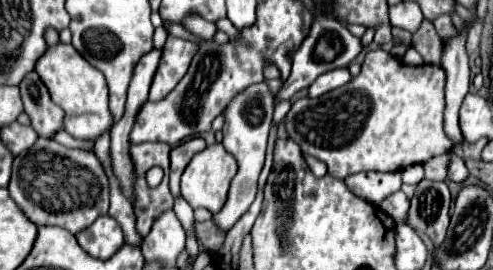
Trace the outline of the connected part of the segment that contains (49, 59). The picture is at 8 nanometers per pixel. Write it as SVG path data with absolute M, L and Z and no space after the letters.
M59 41L57 45L47 47L45 55L37 59L35 71L45 83L53 103L57 103L65 111L65 131L71 133L73 137L97 139L113 123L107 105L109 91L107 91L105 77L87 59L83 59L73 45Z

